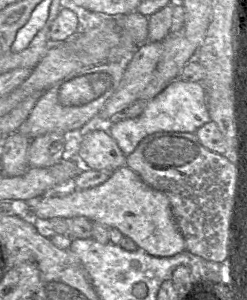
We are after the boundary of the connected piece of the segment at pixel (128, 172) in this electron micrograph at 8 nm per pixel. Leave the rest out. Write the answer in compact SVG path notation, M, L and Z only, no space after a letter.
M123 165L102 184L88 189L70 188L66 194L44 194L27 200L32 219L37 222L55 217L84 216L90 221L118 229L154 257L170 257L185 250L185 241L175 222L169 199L152 188L129 167Z

